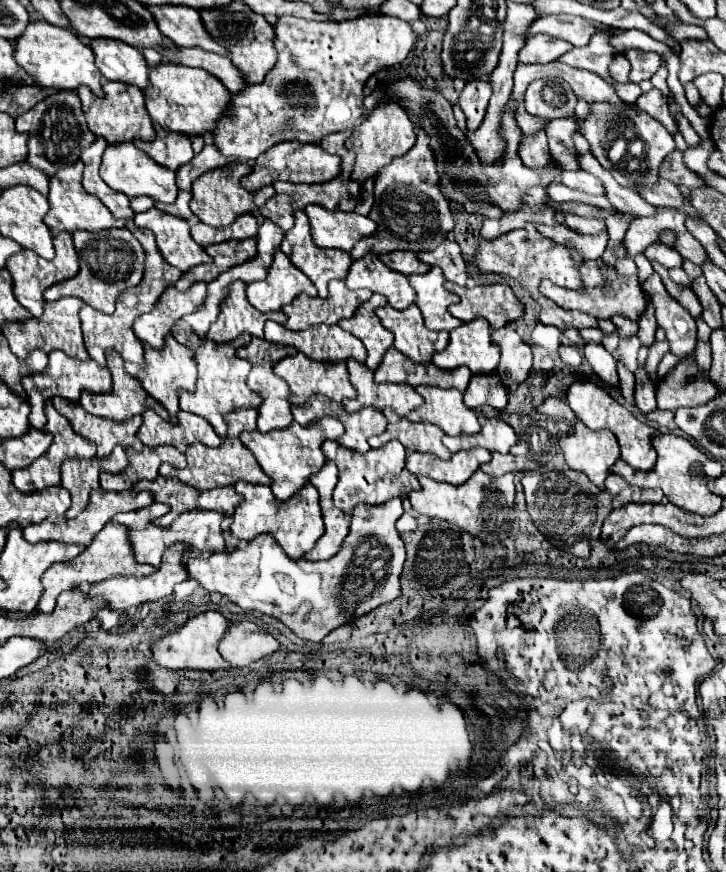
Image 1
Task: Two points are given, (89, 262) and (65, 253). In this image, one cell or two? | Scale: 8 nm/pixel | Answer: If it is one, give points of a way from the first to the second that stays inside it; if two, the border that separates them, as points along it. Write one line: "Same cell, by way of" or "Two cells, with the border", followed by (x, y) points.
Two cells, with the border (45, 300), (43, 294), (45, 290), (48, 290), (48, 287), (78, 274), (78, 254), (74, 247), (72, 234)

